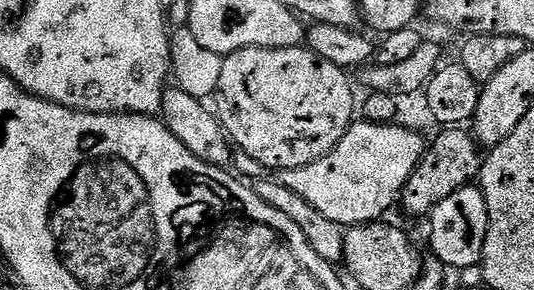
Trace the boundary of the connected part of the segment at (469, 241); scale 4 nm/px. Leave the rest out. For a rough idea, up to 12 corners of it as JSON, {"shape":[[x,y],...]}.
{"shape":[[477,185],[431,208],[429,253],[457,272],[481,263],[488,204]]}

